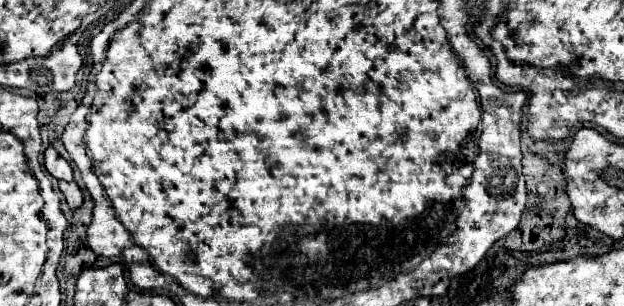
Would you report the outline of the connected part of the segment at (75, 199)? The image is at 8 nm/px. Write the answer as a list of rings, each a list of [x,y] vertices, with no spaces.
[[[59,182],[59,190],[65,194],[69,208],[79,208],[83,204],[83,194],[81,194],[77,182]]]

